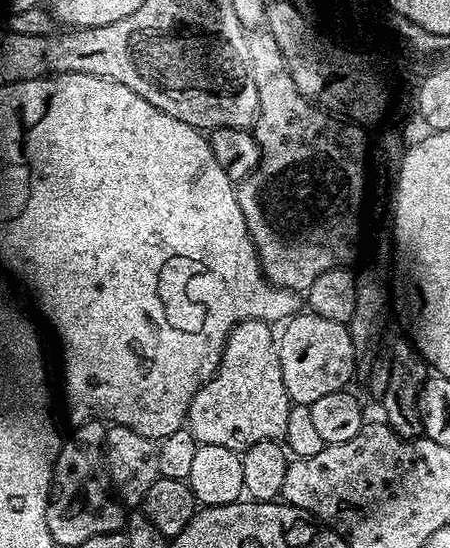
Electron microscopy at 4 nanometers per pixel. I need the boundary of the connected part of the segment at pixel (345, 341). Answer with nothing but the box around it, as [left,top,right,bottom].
[277,313,357,405]

